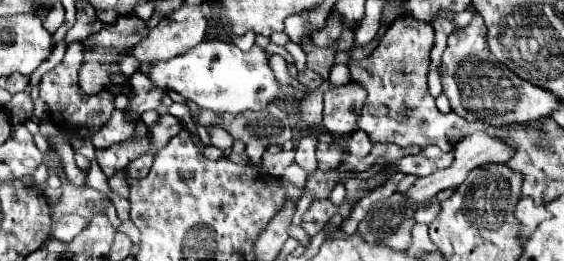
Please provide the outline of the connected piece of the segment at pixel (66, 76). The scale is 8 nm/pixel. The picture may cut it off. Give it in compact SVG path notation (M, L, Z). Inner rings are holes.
M74 41L74 43L68 45L62 63L58 63L52 71L48 71L42 77L42 81L40 81L40 99L50 105L52 117L58 123L60 129L72 131L76 127L80 137L90 137L90 135L94 135L94 131L98 131L102 125L108 123L108 119L114 111L114 93L100 91L98 95L86 95L78 87L78 67L82 65L82 55L84 55L84 45L80 41Z

